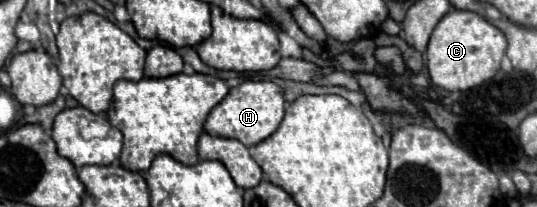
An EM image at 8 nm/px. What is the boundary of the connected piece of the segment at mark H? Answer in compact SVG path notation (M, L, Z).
M246 80L240 86L230 88L228 96L212 108L212 112L206 118L204 130L212 136L236 138L248 148L256 146L258 142L272 136L276 132L276 128L280 126L280 122L284 118L284 102L286 102L284 94L282 94L280 86L276 86L274 82L270 82L270 80L266 80L266 82Z

